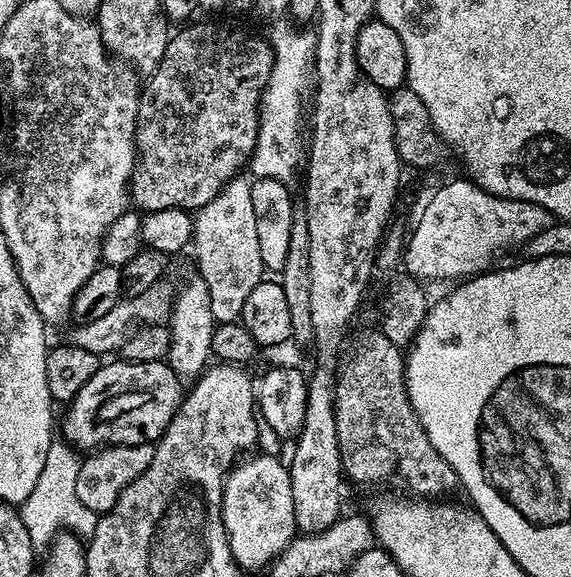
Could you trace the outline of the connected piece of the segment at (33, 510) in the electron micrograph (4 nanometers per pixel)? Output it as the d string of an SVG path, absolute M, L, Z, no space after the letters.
M60 439L53 440L50 451L46 451L46 467L42 467L42 475L38 475L34 491L30 491L30 495L18 509L26 527L26 535L30 535L33 550L47 550L61 531L71 531L81 539L88 539L96 530L98 515L90 511L90 507L82 507L82 499L78 499L81 460L81 454Z

